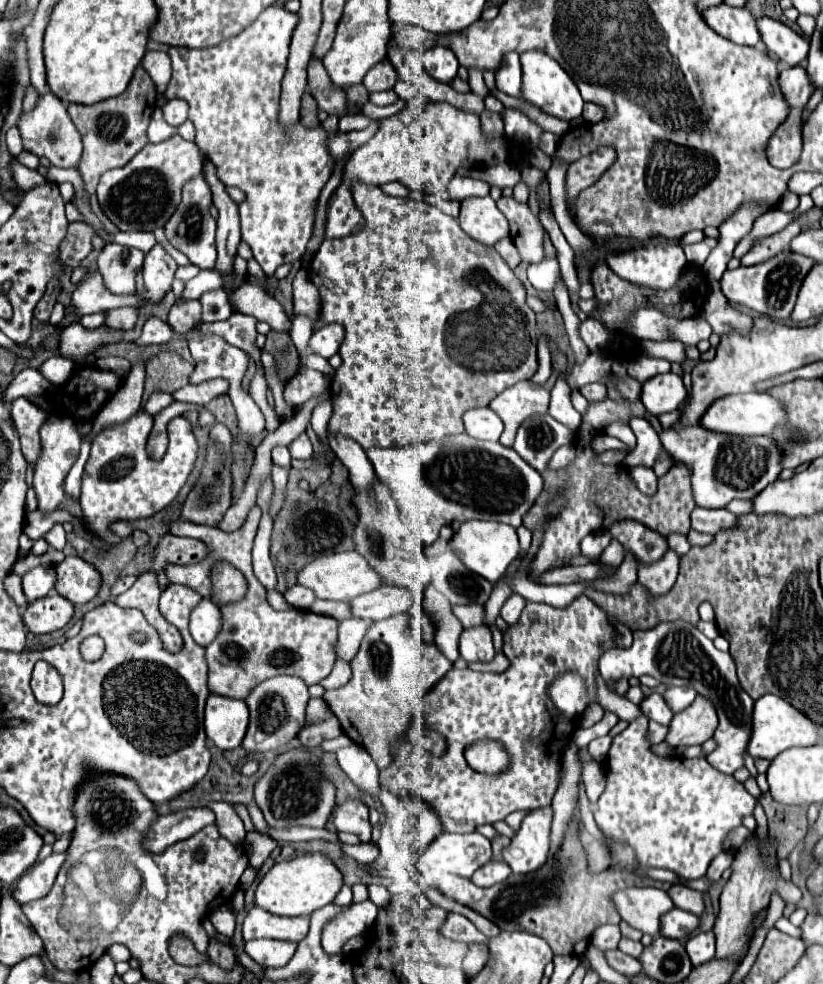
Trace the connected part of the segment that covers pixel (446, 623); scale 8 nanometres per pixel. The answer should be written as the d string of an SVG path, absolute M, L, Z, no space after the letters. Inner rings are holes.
M430 585L426 587L424 611L428 613L436 627L434 643L450 659L450 663L454 663L458 659L458 637L464 629L462 623L452 615L448 599L444 599L444 595L440 595L440 591L436 591Z

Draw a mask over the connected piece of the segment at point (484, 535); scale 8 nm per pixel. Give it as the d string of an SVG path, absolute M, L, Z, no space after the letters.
M472 519L468 523L462 523L462 527L454 533L450 547L464 561L468 569L482 575L490 583L498 583L508 573L510 565L520 557L520 541L518 541L516 529L498 521Z

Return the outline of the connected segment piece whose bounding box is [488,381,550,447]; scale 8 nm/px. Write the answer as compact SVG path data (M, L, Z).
M520 381L504 389L488 405L496 415L500 415L504 423L500 443L504 447L512 447L516 431L524 423L524 419L530 419L532 415L544 415L548 411L548 403L550 403L550 389L534 381Z

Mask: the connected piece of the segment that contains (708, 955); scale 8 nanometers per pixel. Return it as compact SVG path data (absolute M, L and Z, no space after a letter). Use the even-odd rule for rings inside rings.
M698 933L688 939L686 951L692 959L692 965L702 965L708 963L714 957L714 933Z

